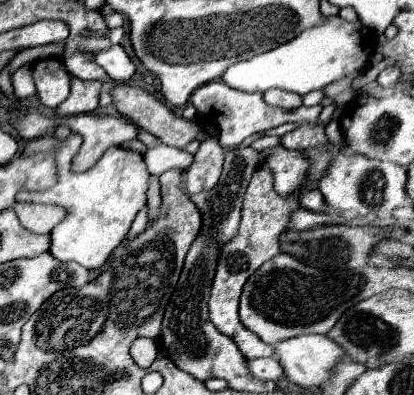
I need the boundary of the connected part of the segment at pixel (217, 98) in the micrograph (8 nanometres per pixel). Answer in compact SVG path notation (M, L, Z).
M221 80L217 82L207 82L205 86L199 86L193 94L191 94L191 104L197 108L197 118L201 122L211 122L219 128L219 144L227 150L227 148L237 148L245 138L257 134L257 132L265 132L271 130L279 124L285 122L297 122L297 124L311 124L317 120L321 106L299 106L295 110L283 110L277 106L269 106L265 104L263 96L259 92L241 92L235 90L227 84L221 84Z

